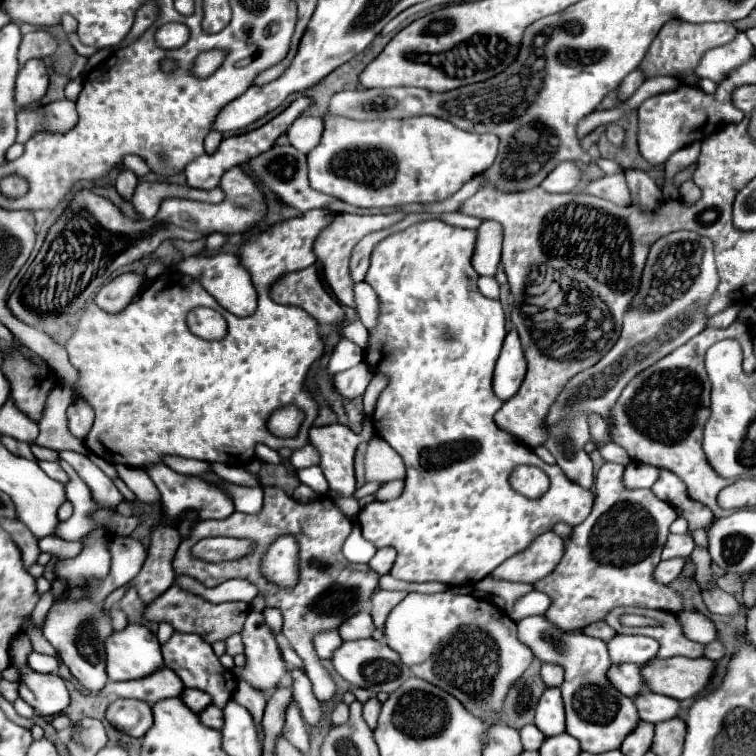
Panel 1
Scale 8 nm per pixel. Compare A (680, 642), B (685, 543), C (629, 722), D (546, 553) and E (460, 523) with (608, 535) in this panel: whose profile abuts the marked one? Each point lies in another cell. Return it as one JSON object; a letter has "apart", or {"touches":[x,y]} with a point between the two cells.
{"A":{"touches":[641,607]},"B":{"touches":[664,546]},"C":{"touches":[559,626]},"D":{"touches":[556,565]},"E":{"touches":[588,515]}}

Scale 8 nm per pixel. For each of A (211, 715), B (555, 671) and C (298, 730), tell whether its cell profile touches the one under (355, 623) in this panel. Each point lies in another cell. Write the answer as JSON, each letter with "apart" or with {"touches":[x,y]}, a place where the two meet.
{"A":"apart","B":"apart","C":"apart"}

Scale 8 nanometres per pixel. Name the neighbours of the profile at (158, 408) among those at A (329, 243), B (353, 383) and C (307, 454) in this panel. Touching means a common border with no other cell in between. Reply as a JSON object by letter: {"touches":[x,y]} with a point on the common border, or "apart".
{"A":{"touches":[316,239]},"B":"apart","C":{"touches":[300,447]}}

